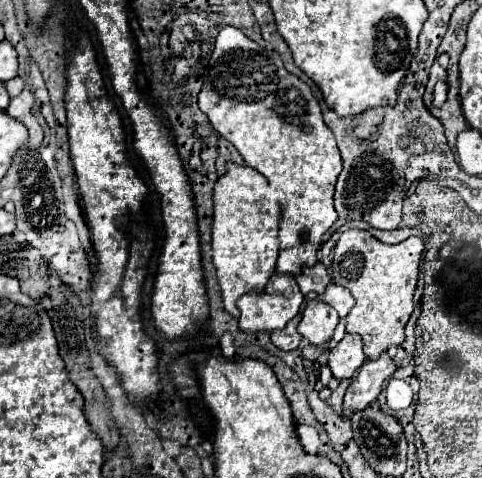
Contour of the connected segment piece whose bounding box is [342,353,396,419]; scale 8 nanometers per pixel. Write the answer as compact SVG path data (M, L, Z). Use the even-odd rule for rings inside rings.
M382 353L376 361L366 361L362 369L352 377L350 387L344 395L344 411L342 415L350 419L352 413L366 409L372 401L378 399L384 381L388 381L396 371L394 361L388 357L388 353Z

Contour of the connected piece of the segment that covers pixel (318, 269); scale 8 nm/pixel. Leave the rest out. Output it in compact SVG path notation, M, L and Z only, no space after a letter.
M320 261L314 267L302 267L302 273L296 275L294 279L296 279L302 295L308 295L308 293L322 295L326 285L332 281L330 275L326 273L326 267Z

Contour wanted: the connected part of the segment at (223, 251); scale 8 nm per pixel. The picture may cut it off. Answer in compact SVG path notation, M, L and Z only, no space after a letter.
M232 163L232 167L228 167L226 175L222 175L214 187L214 223L212 223L212 261L218 269L224 307L232 317L240 315L236 307L238 297L252 291L262 293L266 283L274 275L278 257L278 227L280 227L280 205L276 199L272 199L268 181L252 167Z

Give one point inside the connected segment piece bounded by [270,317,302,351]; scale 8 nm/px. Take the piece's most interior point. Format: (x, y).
(287, 339)

